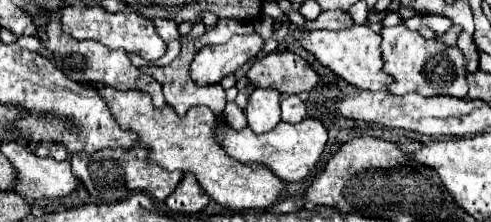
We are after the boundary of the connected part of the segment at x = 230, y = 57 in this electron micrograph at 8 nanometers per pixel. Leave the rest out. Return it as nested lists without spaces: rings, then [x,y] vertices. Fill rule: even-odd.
[[[236,35],[228,43],[222,45],[206,45],[202,47],[190,67],[192,79],[198,85],[220,83],[220,79],[228,73],[234,73],[246,61],[256,57],[264,47],[264,39],[254,35]]]

